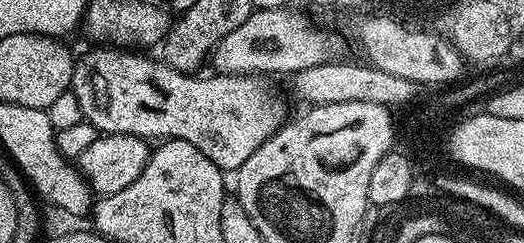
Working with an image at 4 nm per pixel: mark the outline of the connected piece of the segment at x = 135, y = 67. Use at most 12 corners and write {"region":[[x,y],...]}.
{"region":[[95,47],[70,92],[100,134],[238,171],[288,120],[255,75]]}

